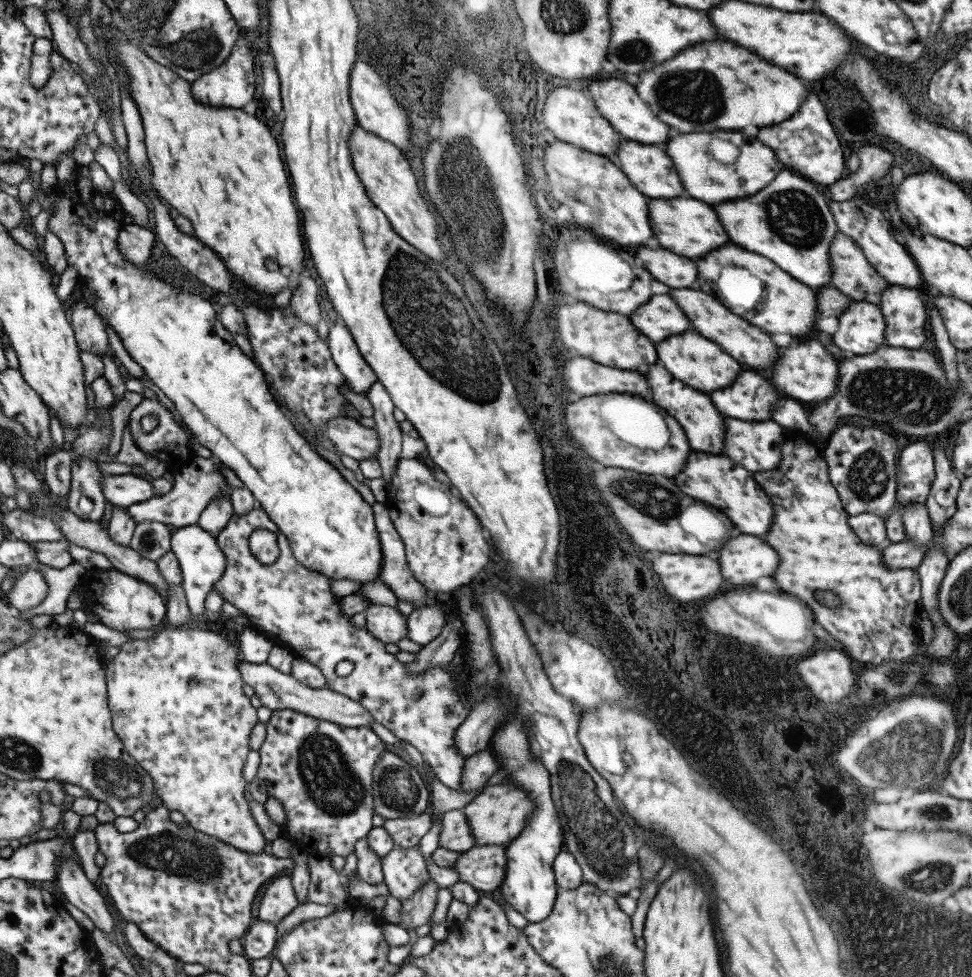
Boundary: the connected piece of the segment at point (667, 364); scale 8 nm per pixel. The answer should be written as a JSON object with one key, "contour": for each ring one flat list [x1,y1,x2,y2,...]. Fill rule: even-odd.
{"contour":[[685,330,683,334,674,334,664,338,661,342,655,343,655,348,657,348,659,362,673,378,707,394,711,390,729,386,741,370,741,366,729,354,725,354,719,346,715,346,713,342,689,330]]}

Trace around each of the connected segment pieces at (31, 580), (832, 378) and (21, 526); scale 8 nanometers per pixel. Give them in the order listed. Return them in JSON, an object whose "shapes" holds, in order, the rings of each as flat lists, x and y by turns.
{"shapes":[[[27,566,24,573,13,584,5,599,18,612,25,612,29,608,39,605,45,598,47,583,41,573]],[[814,336,799,339,792,346,779,348,779,358,771,370,771,382,789,398,809,406,829,398,837,386,838,355,831,359,827,352,833,348,824,347]],[[21,509,3,514,3,526,7,525,14,534,14,538,19,541,31,542,53,542,59,540,60,530,54,525,51,519,42,517,39,514,32,515]]]}

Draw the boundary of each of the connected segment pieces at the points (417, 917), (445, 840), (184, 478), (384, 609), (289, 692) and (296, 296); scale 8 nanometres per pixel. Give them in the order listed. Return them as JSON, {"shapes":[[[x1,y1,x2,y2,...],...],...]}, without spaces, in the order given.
{"shapes":[[[431,878,425,885,415,890,415,893,402,902,399,925,405,929,417,928,417,926,426,929,435,906,438,890]],[[462,809,446,811,443,813,440,823,437,841,439,848,462,853,475,846]],[[193,455,192,459,180,470,173,472,174,483,169,492,161,496,153,496,147,500,133,503,124,507,126,513,133,519,134,524,147,520,160,522,169,526,181,528,196,524,200,512,214,499,222,494,230,498,232,487,227,485,225,478,215,458,202,458]],[[393,602,385,606,371,604,365,610,365,631,383,644,407,638,407,617,401,616]],[[241,661,237,664,237,671,241,676,241,681,253,689,258,697,260,705,272,710,291,709,318,719,328,720,345,727,367,726,373,721,369,712,365,710,357,701,346,696,337,694,326,687,321,690,313,690,295,681,290,675,281,674,267,664,253,665]],[[305,272,299,275,299,278,290,296,288,307,301,322,316,326,321,318,317,305,317,286]]]}

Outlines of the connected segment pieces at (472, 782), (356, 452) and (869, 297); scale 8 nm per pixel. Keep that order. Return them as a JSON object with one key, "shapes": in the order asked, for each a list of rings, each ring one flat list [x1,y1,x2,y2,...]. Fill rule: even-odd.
{"shapes":[[[486,746,483,750,472,754,464,760,461,772,461,792,482,788,493,773,500,768,500,758]],[[333,417,326,422,325,435,339,454,353,460,375,457,379,439,374,428,363,427,349,417]],[[836,232,830,242,828,255,831,269,828,286,836,288,851,301,877,305,881,291,889,284,875,273,860,248,848,236]]]}

